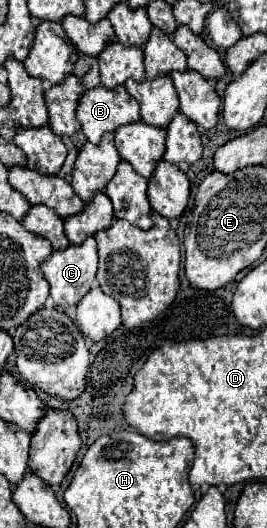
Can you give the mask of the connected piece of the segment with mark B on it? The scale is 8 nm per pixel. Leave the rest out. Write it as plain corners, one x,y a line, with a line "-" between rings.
102,84
80,94
76,116
86,140
92,144
98,144
100,136
104,132
114,132
116,126
140,120
138,102
126,92
124,86
108,90

